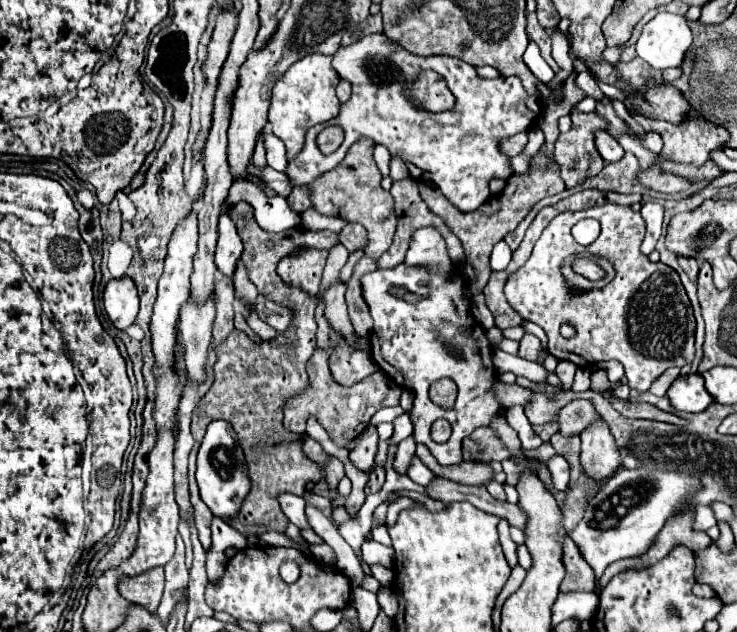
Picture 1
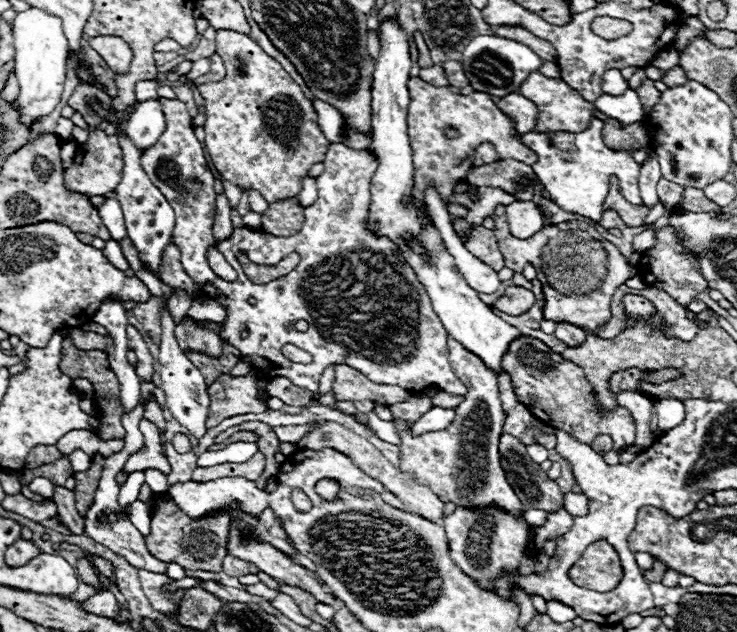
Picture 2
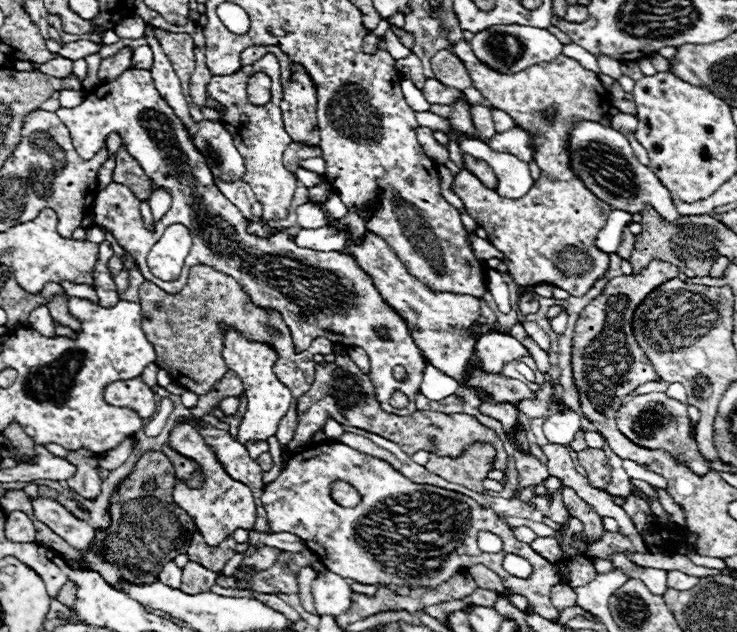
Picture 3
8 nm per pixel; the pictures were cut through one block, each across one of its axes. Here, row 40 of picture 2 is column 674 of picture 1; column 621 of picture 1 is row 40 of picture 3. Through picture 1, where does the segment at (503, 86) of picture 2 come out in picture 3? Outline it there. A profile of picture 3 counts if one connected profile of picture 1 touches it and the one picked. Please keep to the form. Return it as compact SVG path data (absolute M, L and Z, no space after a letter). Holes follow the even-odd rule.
M500 24L490 26L482 32L478 32L472 40L474 54L484 60L484 64L492 66L494 70L500 70L504 74L520 72L532 64L550 62L556 56L562 54L563 44L550 34L546 28L534 28L534 26L520 26L520 24Z

